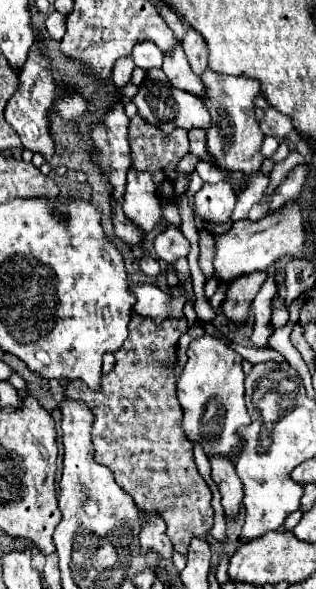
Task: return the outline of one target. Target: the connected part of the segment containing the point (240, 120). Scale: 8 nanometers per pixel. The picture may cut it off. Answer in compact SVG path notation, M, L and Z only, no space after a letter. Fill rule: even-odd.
M206 71L202 75L202 81L206 85L206 99L204 105L210 111L212 123L206 131L206 151L210 155L210 161L200 161L196 165L196 173L206 183L228 183L232 189L242 193L250 185L250 177L260 173L262 161L266 159L260 153L260 143L264 139L264 133L258 127L256 115L254 115L254 97L260 93L258 81L252 81L248 77L234 77L234 75L216 75L214 71ZM228 173L242 173L242 183L234 183Z

